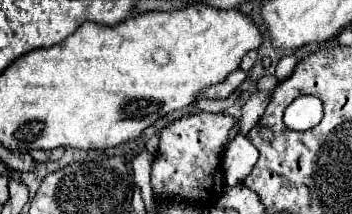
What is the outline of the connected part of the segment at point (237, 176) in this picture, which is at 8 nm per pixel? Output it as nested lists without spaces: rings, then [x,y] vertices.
[[[236,135],[236,139],[226,149],[226,163],[222,165],[224,173],[224,185],[238,185],[244,181],[244,177],[252,171],[256,165],[258,151],[248,141],[246,135]]]

